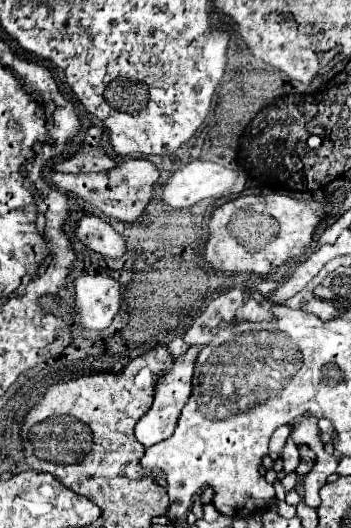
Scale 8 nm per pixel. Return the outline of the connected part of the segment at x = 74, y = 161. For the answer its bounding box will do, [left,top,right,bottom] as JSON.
[54,125,116,173]

